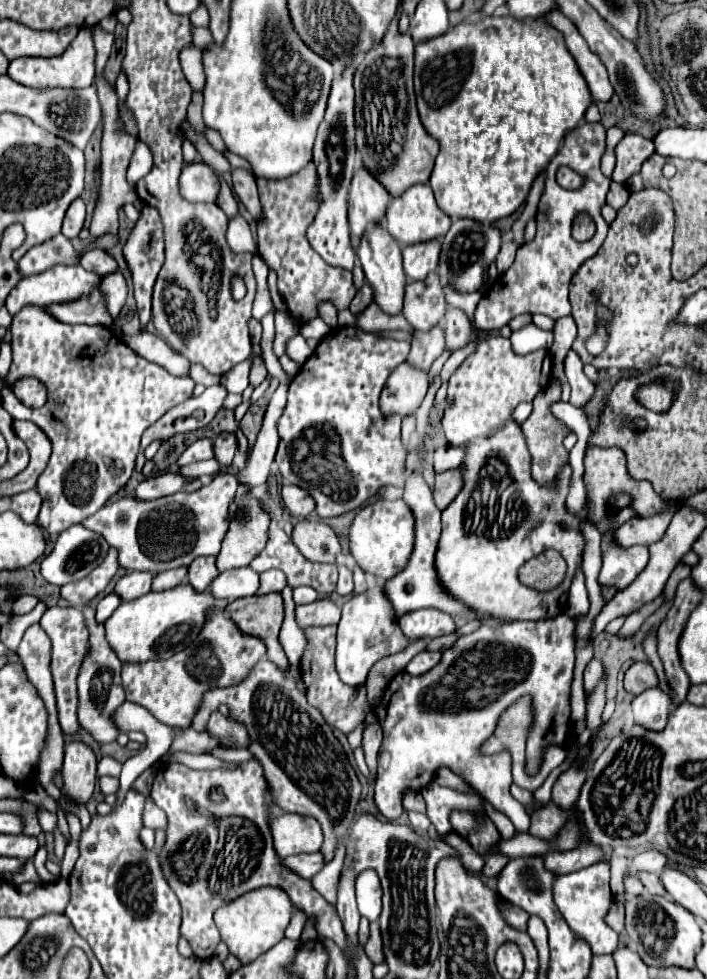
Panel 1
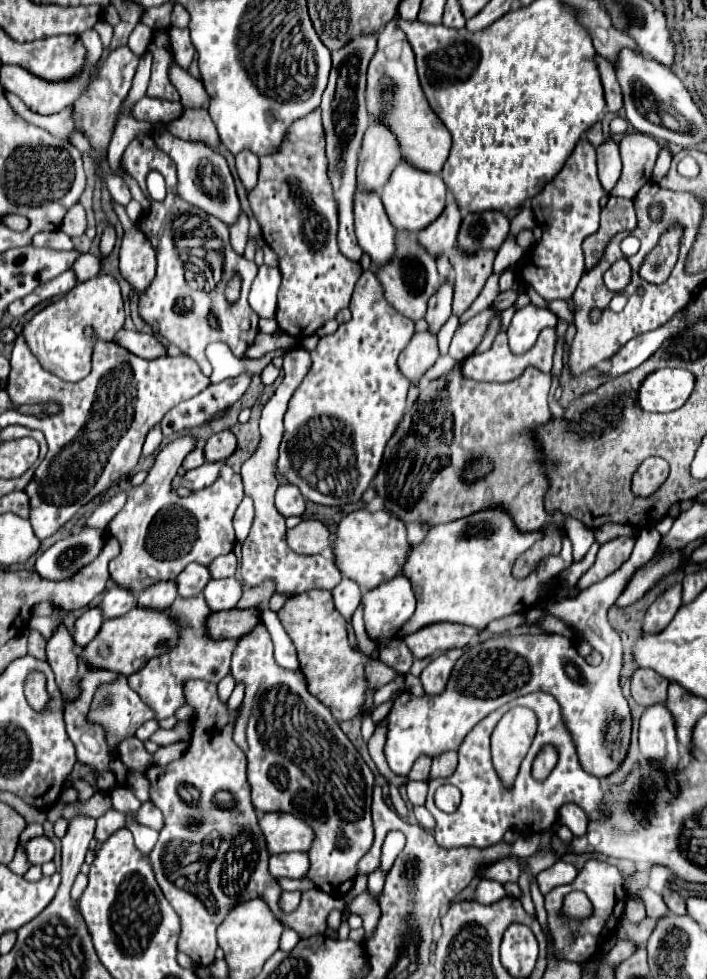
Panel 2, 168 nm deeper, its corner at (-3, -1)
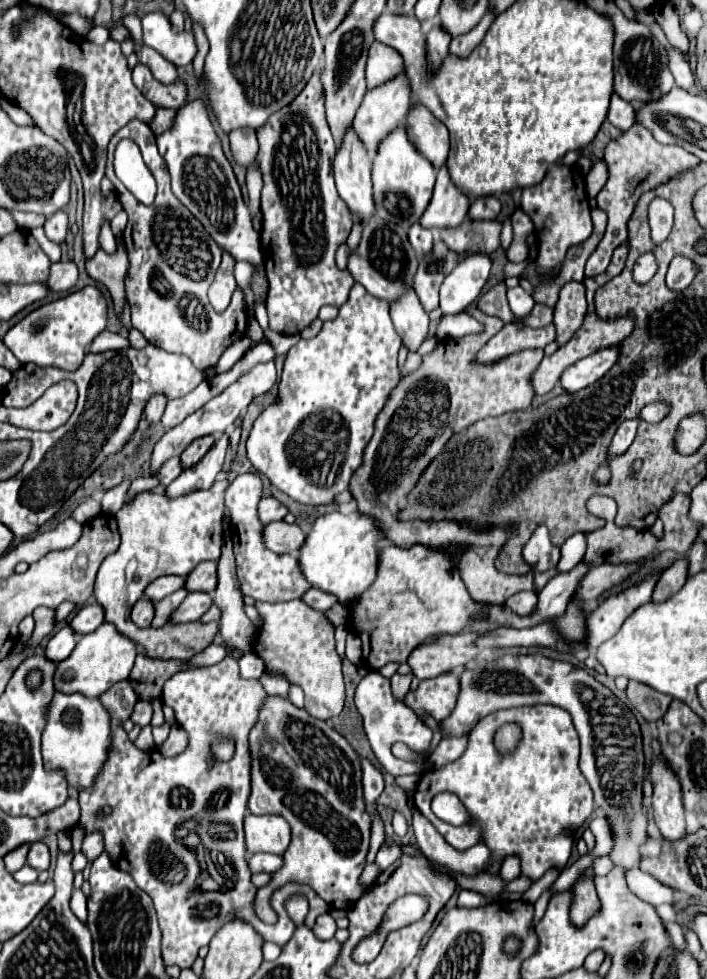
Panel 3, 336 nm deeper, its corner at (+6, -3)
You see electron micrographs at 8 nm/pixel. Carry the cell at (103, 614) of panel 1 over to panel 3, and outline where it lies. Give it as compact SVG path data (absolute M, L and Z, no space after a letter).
M64 626L62 630L58 630L50 638L50 642L46 646L46 660L62 662L66 656L70 656L70 652L74 650L74 646L76 646L76 636L70 630L70 626Z

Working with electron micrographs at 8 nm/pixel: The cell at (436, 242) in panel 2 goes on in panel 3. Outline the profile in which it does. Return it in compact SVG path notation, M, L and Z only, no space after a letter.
M442 166L438 172L438 180L434 186L434 196L420 218L420 224L424 228L448 228L448 226L458 226L464 222L468 214L468 196L452 184L452 178L448 176L448 168Z

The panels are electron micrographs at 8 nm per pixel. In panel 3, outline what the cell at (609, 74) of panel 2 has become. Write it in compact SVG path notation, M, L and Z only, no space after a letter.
M618 94L612 96L612 102L610 102L610 110L608 110L608 120L610 124L614 124L618 130L628 130L632 128L634 124L634 108L632 104L628 104L626 100L620 100Z

